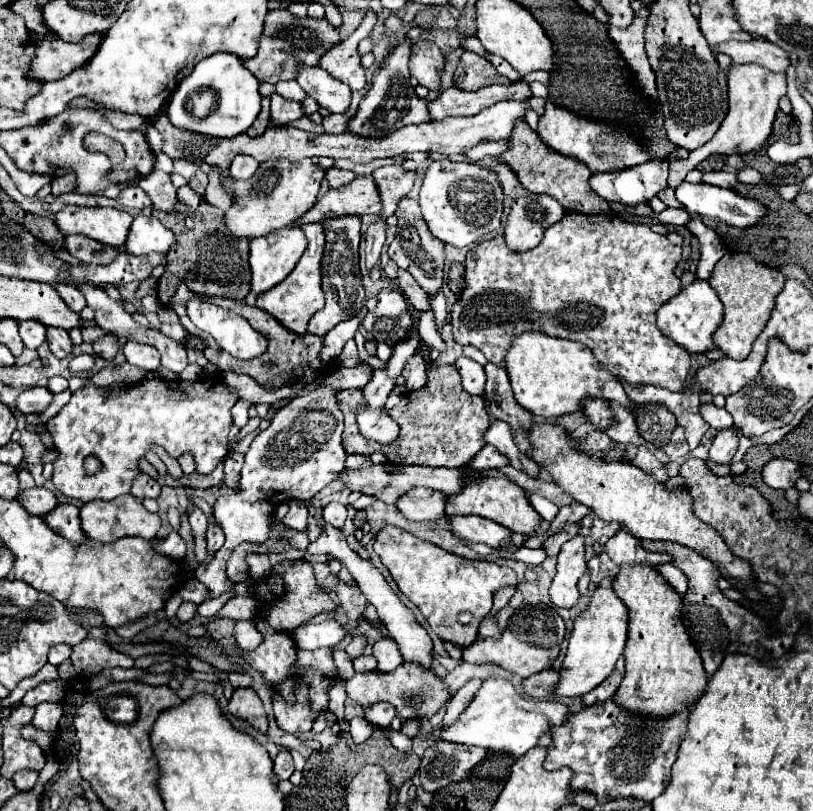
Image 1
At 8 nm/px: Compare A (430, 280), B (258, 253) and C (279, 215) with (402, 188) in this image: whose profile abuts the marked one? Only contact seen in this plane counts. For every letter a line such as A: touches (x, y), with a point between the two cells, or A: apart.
A: touches (399, 202)
B: apart
C: apart

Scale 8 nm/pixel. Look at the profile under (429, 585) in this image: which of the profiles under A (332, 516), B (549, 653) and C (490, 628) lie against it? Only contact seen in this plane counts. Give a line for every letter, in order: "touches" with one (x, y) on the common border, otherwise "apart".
A: apart
B: touches (471, 644)
C: touches (478, 629)

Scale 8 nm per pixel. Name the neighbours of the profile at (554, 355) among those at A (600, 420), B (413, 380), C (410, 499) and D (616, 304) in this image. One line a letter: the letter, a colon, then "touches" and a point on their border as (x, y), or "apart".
A: touches (594, 398)
B: apart
C: apart
D: touches (568, 340)

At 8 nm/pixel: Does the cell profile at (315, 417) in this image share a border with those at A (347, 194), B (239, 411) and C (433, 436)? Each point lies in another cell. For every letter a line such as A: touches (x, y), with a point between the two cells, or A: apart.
A: apart
B: apart
C: touches (338, 405)

